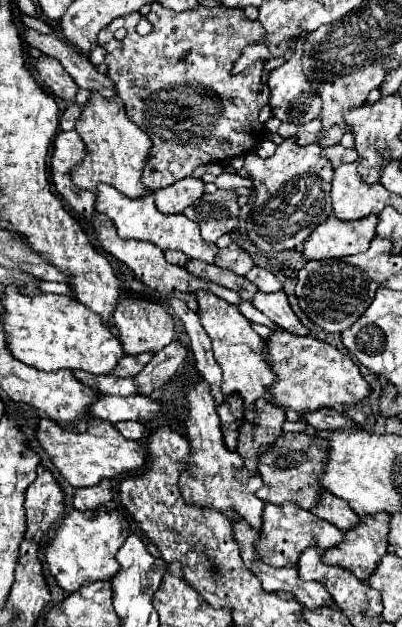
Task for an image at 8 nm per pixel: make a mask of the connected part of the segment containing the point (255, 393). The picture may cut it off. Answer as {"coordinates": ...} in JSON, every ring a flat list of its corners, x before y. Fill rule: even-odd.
{"coordinates":[[198,290,198,314,202,320,204,330,208,332,212,340,214,358,222,368,222,392,226,396,238,394,244,400,246,418,256,418,256,400,264,396,264,392,274,384,276,376,268,362,268,354,264,348,264,340,252,330,250,322,240,314,240,310,234,304,228,304,226,300,214,296,208,290]]}

